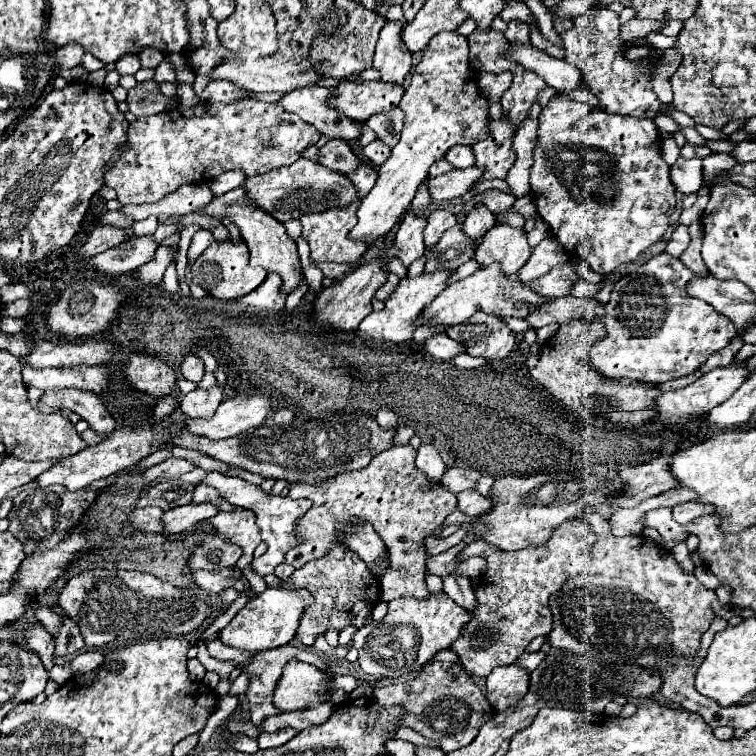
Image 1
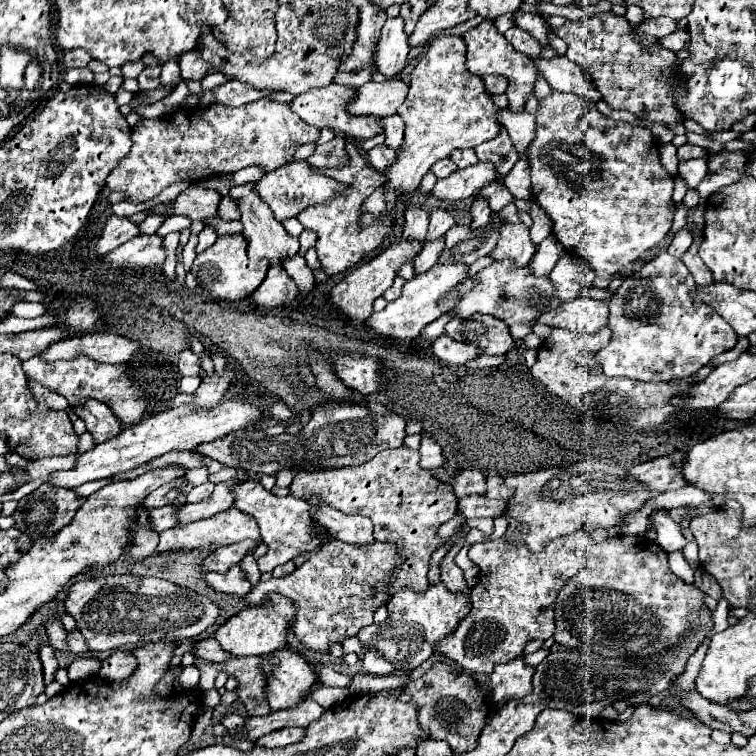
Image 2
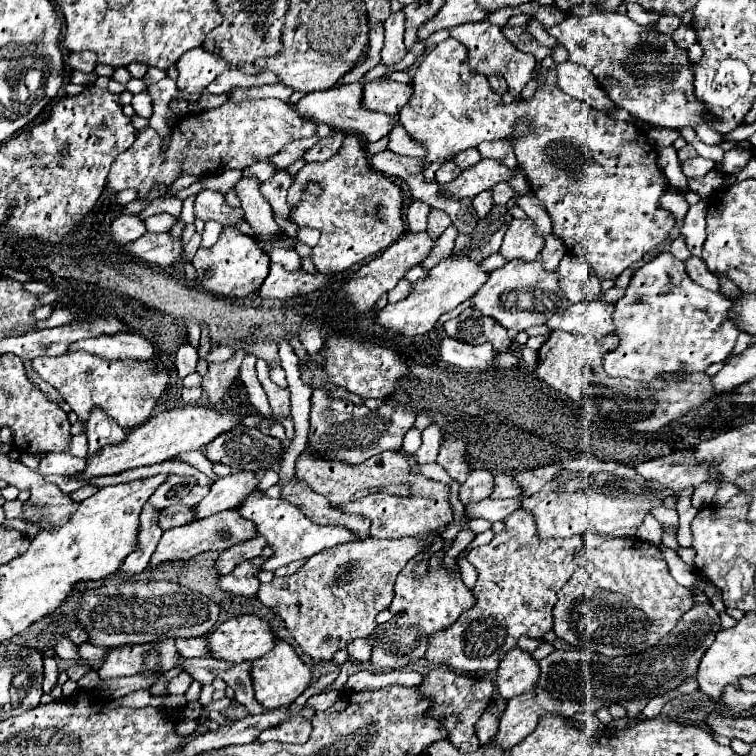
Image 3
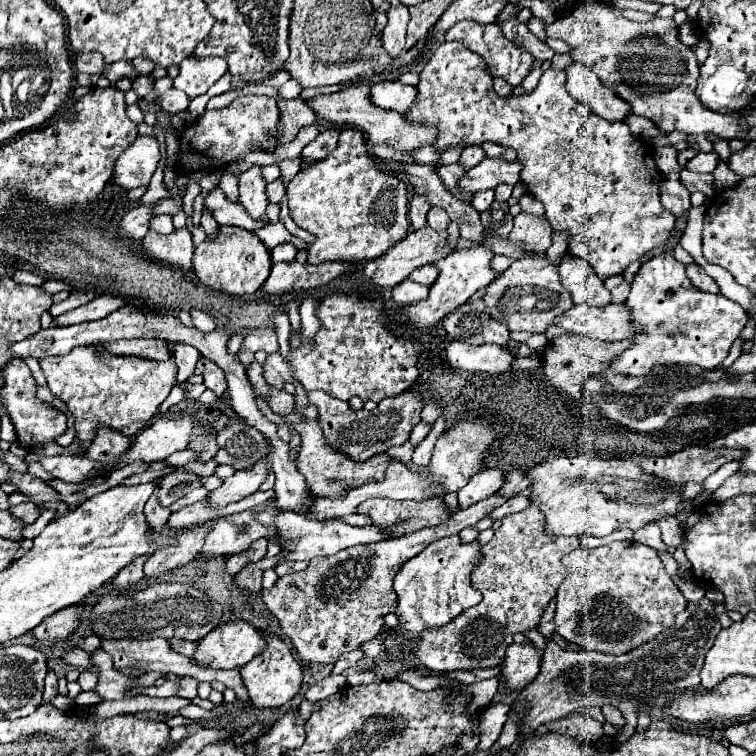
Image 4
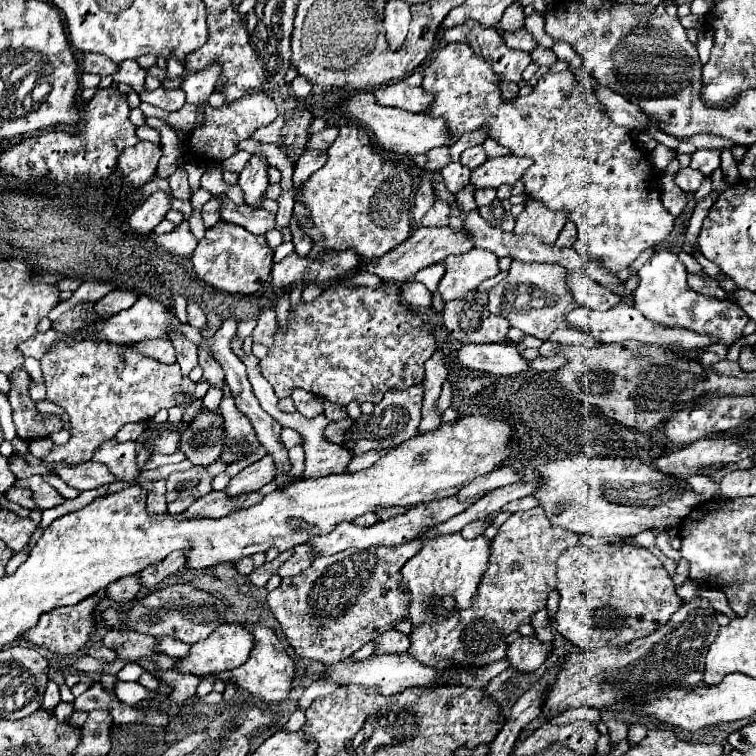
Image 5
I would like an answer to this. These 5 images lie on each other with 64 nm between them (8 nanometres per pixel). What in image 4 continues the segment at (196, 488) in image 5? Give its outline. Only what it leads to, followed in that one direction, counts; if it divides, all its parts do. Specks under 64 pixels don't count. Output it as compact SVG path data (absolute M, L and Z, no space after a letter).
M180 472L180 474L166 474L160 480L160 488L158 488L158 500L162 506L170 506L172 502L176 502L178 498L182 498L190 488L200 486L198 476L192 472Z

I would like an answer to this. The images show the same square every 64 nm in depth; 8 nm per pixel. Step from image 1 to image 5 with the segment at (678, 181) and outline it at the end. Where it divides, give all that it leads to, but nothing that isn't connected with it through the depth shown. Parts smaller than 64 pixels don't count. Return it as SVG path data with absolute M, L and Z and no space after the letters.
M696 150L692 154L690 168L700 170L702 174L712 174L716 168L720 168L720 150Z

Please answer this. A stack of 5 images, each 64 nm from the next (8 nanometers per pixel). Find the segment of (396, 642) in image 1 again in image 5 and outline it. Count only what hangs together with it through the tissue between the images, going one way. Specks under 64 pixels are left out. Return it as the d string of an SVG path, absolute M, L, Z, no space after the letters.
M460 534L436 536L432 540L426 540L422 550L402 566L402 588L406 588L412 596L406 614L406 620L412 624L412 630L416 630L422 624L434 622L434 600L450 596L456 600L456 610L472 606L474 596L478 592L478 578L488 566L488 544L490 542L482 536L474 540L464 540Z

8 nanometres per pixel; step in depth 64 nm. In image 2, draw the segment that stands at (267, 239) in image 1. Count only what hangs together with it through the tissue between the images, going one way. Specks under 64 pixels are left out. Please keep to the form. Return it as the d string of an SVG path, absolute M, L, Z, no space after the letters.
M252 182L248 184L242 184L242 186L236 186L230 190L230 198L238 204L238 210L240 210L240 222L244 226L242 230L242 236L246 238L248 242L248 258L250 260L258 260L258 258L266 258L270 266L282 266L286 260L294 258L300 244L298 244L298 238L290 236L284 226L274 218L274 214L270 214L270 208L266 206L266 202L262 202L258 198L258 194L254 192L254 186Z

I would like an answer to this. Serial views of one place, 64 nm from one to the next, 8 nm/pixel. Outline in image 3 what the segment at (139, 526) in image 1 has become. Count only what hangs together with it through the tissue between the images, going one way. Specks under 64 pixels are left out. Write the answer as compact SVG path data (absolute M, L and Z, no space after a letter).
M184 504L168 506L168 508L160 510L160 516L158 516L158 522L160 522L160 528L162 530L170 530L170 528L176 528L176 526L184 526L184 524L188 524L192 520L196 520L192 516L192 508L184 506Z

